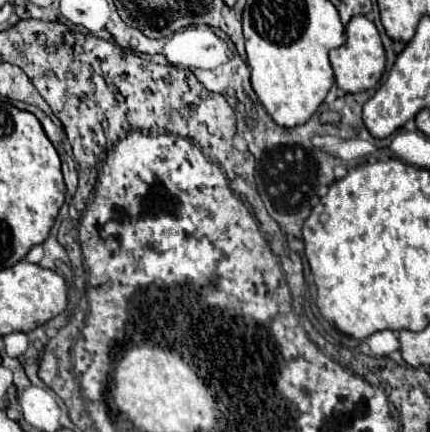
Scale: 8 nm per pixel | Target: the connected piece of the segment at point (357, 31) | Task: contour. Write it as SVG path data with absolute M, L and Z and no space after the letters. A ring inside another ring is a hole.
M352 17L352 21L346 25L346 43L330 53L330 63L334 67L336 85L342 91L360 93L374 87L382 79L386 67L386 53L376 25L366 17Z

